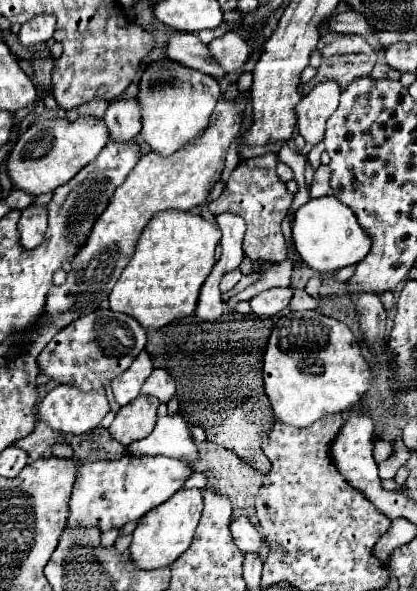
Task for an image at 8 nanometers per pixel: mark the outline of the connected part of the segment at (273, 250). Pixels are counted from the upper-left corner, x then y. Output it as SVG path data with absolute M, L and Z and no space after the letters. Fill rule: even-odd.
M258 156L250 160L242 160L234 172L230 174L224 192L220 198L212 200L208 204L208 210L212 214L236 214L244 218L246 222L246 234L244 234L244 254L252 260L270 260L270 262L282 262L286 258L286 242L280 230L280 222L284 220L294 194L286 188L284 182L276 176L276 156Z

